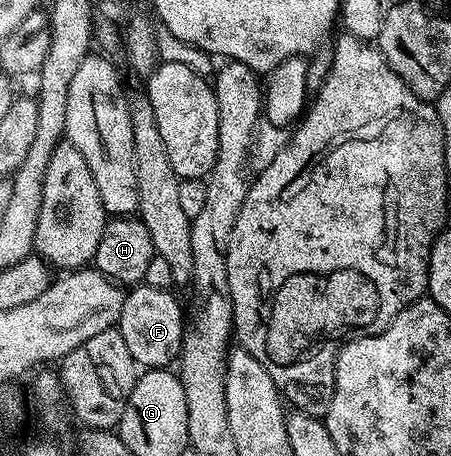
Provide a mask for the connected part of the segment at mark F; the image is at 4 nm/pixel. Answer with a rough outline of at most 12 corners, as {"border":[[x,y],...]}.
{"border":[[132,286],[117,326],[140,368],[167,369],[183,347],[168,289]]}

